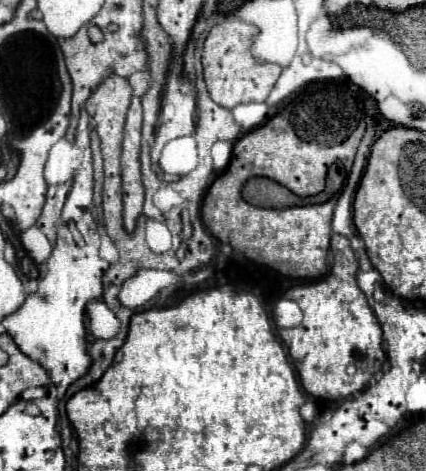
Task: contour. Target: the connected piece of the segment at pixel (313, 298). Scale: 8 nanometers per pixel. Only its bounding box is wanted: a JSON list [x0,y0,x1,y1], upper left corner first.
[279,234,385,400]

